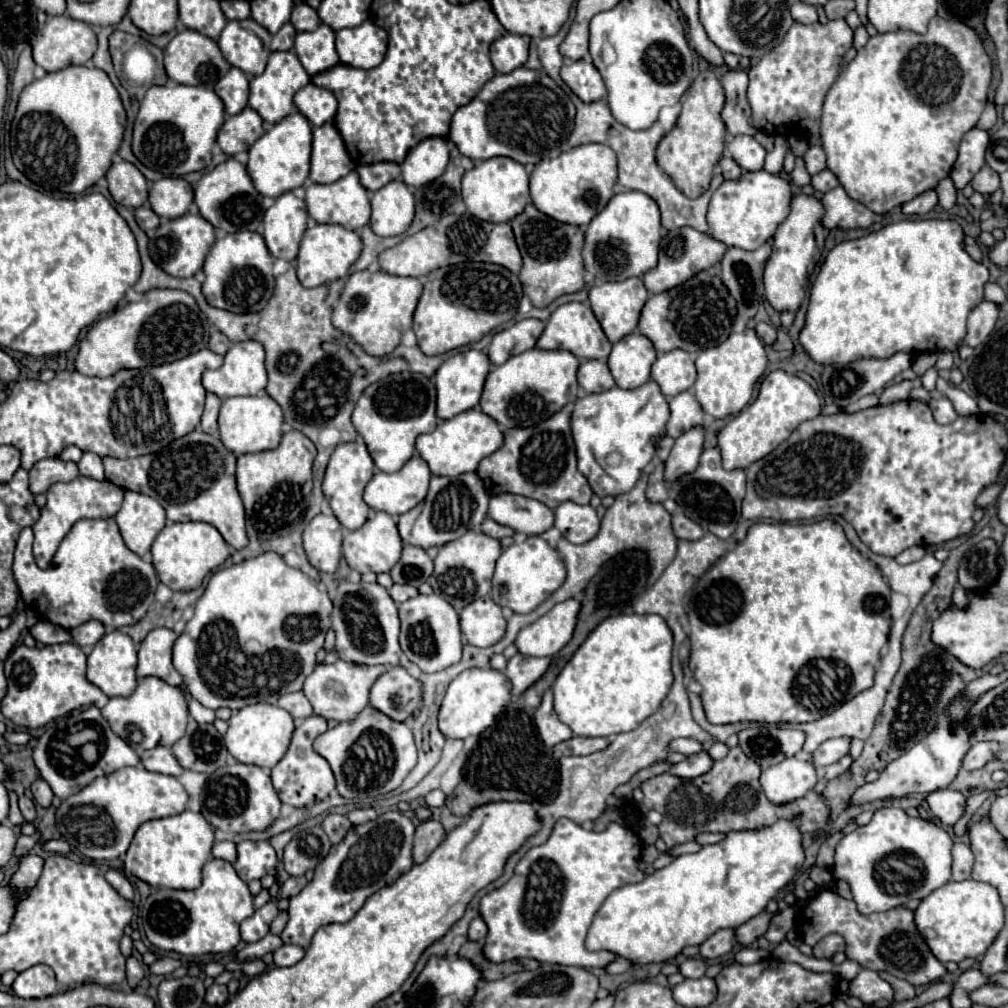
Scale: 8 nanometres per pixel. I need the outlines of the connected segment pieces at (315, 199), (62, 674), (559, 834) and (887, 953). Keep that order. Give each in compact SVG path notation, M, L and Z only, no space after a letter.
M351 171L347 177L331 183L331 185L319 185L311 183L307 187L307 213L313 217L317 223L329 223L329 225L343 225L349 231L357 231L369 223L371 217L371 207L369 207L369 191L361 187L357 173Z
M61 643L61 645L47 645L43 649L29 649L25 645L15 647L9 657L5 659L5 677L7 677L7 693L1 699L1 713L11 719L15 725L27 727L27 729L37 729L53 721L55 717L67 715L83 705L93 705L97 703L103 693L87 681L85 677L85 653L75 645L75 643Z
M559 819L545 845L533 847L515 867L515 875L499 889L481 899L481 919L487 925L483 955L493 963L511 959L535 959L539 963L575 965L583 969L605 967L615 955L609 951L591 953L583 941L595 911L607 895L627 883L645 879L637 867L643 843L617 823L601 833L585 831L569 819Z
M821 891L815 897L811 897L807 907L801 911L799 933L801 933L801 939L811 947L825 935L839 933L847 943L847 947L845 947L847 959L853 959L873 971L887 971L915 987L931 985L933 981L947 975L945 965L939 963L931 955L929 947L917 933L915 923L913 923L913 911L909 911L905 907L897 907L897 909L885 911L885 913L861 915L853 901L847 901L833 891Z

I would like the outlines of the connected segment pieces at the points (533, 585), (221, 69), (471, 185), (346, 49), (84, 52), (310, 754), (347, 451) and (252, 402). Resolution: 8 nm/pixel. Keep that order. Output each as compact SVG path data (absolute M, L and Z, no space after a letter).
M527 537L521 543L507 547L497 559L493 587L489 597L499 607L509 607L515 613L531 613L537 605L541 605L555 589L565 581L565 565L561 563L555 549L547 545L541 537Z
M185 29L181 33L177 33L171 43L165 47L165 71L167 77L175 83L181 85L199 85L205 89L213 89L215 83L231 69L231 65L225 61L225 57L221 55L217 43L205 35L201 35L199 31L193 29Z
M493 157L487 161L479 161L471 171L463 175L461 193L467 205L467 213L489 223L507 223L515 215L519 215L529 201L529 175L523 165L509 157Z
M365 21L361 27L337 31L335 43L341 63L357 69L373 69L385 57L387 33L375 23Z
M59 15L59 17L47 17L45 27L31 39L31 47L33 47L33 61L37 65L41 65L45 71L59 71L69 65L87 63L97 51L97 37L87 23L71 19L69 15Z
M311 715L295 729L285 757L271 769L271 781L281 803L287 803L293 807L305 807L307 803L325 799L335 789L335 779L329 763L319 753L313 751L315 737L319 737L325 731L327 731L327 721L317 715Z
M361 437L353 443L337 445L335 451L331 453L331 459L329 459L329 465L325 471L325 479L323 479L323 493L333 509L333 515L345 529L357 529L369 517L371 509L363 501L363 489L365 489L367 481L373 477L373 473L375 473L375 465L373 465L373 459Z
M269 395L229 397L221 403L219 409L221 441L237 457L245 453L261 453L267 449L275 449L281 441L281 425L283 425L283 411Z

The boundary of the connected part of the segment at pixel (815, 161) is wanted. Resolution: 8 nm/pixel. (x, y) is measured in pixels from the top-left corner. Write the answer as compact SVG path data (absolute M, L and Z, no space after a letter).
M811 145L807 149L807 153L803 155L803 161L805 161L805 167L807 167L809 175L815 175L815 173L819 173L827 167L825 165L825 153L823 153L821 145Z

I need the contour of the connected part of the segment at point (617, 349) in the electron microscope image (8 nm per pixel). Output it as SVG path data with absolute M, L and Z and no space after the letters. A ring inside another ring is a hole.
M633 331L617 341L607 359L609 371L621 389L635 389L649 381L649 371L655 361L655 349L645 335Z

